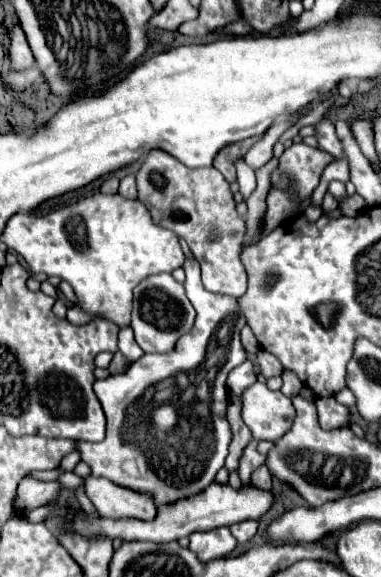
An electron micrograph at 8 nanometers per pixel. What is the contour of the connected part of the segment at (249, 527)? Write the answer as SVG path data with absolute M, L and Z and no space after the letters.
M246 520L246 522L240 522L240 524L232 524L230 532L236 536L238 542L246 542L258 532L258 522L256 520Z

